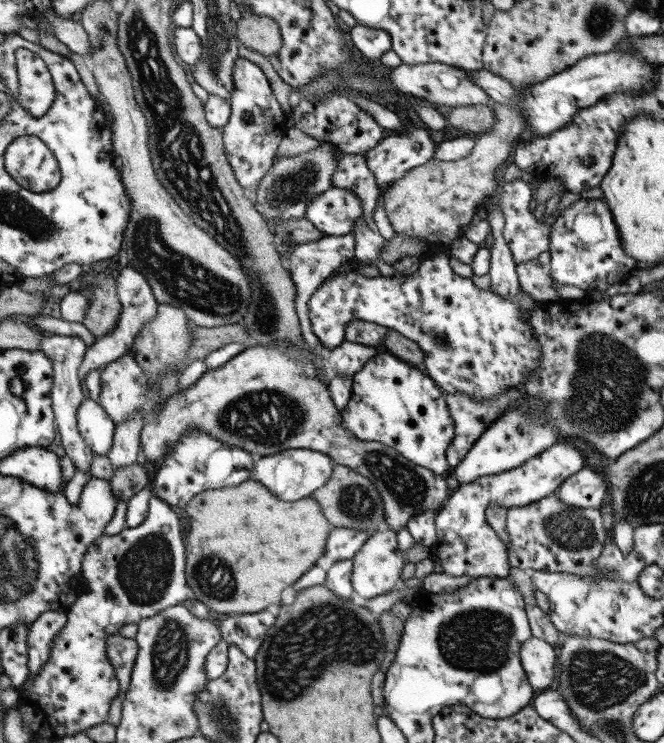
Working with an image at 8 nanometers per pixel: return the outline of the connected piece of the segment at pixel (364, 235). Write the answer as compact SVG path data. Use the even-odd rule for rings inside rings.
M362 219L354 223L351 234L355 239L355 260L358 263L366 261L367 264L375 264L376 260L380 259L385 238Z

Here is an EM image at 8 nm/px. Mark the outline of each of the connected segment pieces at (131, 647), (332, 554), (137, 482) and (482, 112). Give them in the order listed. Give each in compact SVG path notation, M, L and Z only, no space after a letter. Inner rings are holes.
M119 632L106 639L106 654L119 680L119 698L123 699L130 686L131 674L137 658L138 646L135 639L125 638Z
M336 527L328 534L324 556L330 557L335 562L352 559L368 541L370 534L372 531Z
M142 461L117 468L109 480L114 496L118 501L126 501L140 492L149 483L147 471Z
M458 106L447 113L447 122L458 130L477 136L489 132L495 123L495 114L490 106Z

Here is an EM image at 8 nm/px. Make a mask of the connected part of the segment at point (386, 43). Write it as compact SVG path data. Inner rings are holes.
M354 26L350 40L365 59L372 59L375 62L392 49L390 34L387 34L386 30L377 28Z

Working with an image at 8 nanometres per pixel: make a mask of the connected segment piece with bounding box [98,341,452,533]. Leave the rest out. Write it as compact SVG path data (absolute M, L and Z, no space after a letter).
M288 341L272 346L255 344L226 364L208 369L192 387L179 395L173 392L165 402L161 402L161 387L157 394L146 395L150 378L134 358L126 354L101 370L98 402L116 425L145 409L142 460L166 456L186 429L202 429L212 438L242 447L255 457L309 448L327 454L338 465L358 469L362 476L373 481L374 489L380 493L386 523L394 533L407 528L406 523L414 515L440 510L452 493L444 476L404 458L395 448L358 440L343 425L327 386L317 377L310 351L307 343L305 348Z

